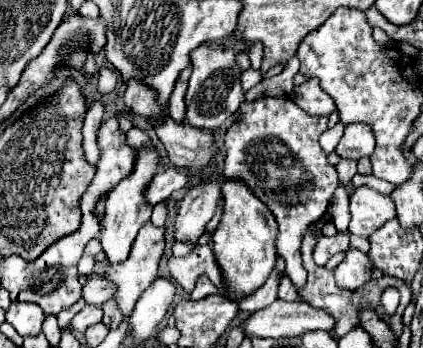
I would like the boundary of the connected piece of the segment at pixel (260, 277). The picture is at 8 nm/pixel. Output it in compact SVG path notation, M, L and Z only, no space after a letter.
M225 180L221 192L223 216L217 230L213 232L213 254L225 282L225 296L237 302L261 288L273 272L277 262L277 222L273 220L269 208L265 208L265 204L261 204L261 200L257 200L257 196L245 188L245 184L237 184L237 180Z

